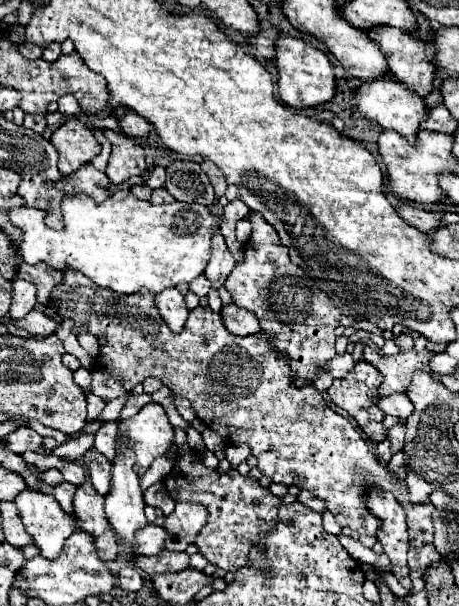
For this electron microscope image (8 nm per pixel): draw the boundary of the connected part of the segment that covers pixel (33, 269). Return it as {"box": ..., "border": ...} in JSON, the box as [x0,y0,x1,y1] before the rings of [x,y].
{"box":[18,264,62,306],"border":[[[18,264],[18,278],[24,278],[28,282],[34,282],[38,288],[38,302],[48,306],[52,288],[62,280],[62,272],[46,268],[46,264]]]}

